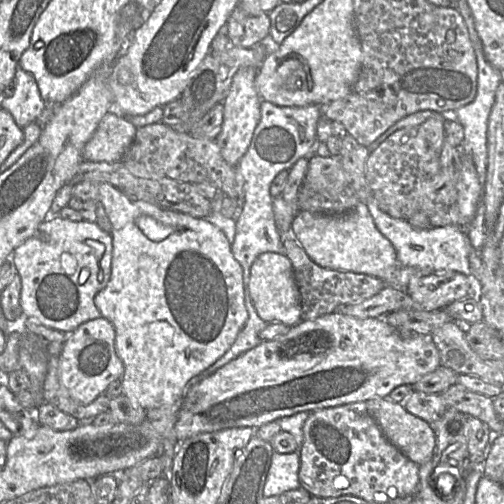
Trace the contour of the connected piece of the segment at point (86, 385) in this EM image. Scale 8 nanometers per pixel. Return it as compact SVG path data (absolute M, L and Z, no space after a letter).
M104 317L87 321L66 337L60 356L60 381L69 397L87 405L105 393L108 386L124 374L124 365L115 351L115 330Z

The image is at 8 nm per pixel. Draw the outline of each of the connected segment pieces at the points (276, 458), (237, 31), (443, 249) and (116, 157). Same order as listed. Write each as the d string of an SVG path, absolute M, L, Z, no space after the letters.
M274 451L267 478L263 487L263 497L281 495L300 487L300 457L298 452L281 454Z
M237 6L229 16L226 27L230 44L250 48L266 42L270 31L270 19L267 14L249 16Z
M369 197L367 206L377 229L392 243L399 264L414 267L423 273L459 272L466 276L471 274L469 254L472 244L466 232L454 225L419 229L413 227L407 220L393 218L383 212L373 197Z
M116 109L106 113L83 148L84 161L123 162L137 127Z

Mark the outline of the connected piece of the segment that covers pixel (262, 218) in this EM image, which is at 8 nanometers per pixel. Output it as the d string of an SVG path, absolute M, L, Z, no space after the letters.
M262 100L261 118L254 131L251 143L247 152L237 165L243 177L243 190L245 201L241 209L238 207L237 218L228 218L222 213L222 200L225 197L223 192L218 192L211 200L211 214L205 218L208 222L219 228L231 244L234 258L243 268L243 284L245 306L248 311L248 319L236 340L227 352L213 363L206 370L189 380L185 389L184 397L188 389L199 383L204 378L213 374L220 367L237 358L246 351L259 345L262 340L259 335L268 325L262 320L250 297L249 280L250 270L256 258L266 252L286 254L284 248L284 237L279 232L273 210L273 197L270 187L275 177L283 170L289 170L300 158L314 156L310 153L317 135L317 124L322 114L318 105L311 104L304 107L277 106L271 102Z

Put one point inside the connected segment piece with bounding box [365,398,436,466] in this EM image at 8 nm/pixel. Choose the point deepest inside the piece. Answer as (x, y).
(413, 437)

